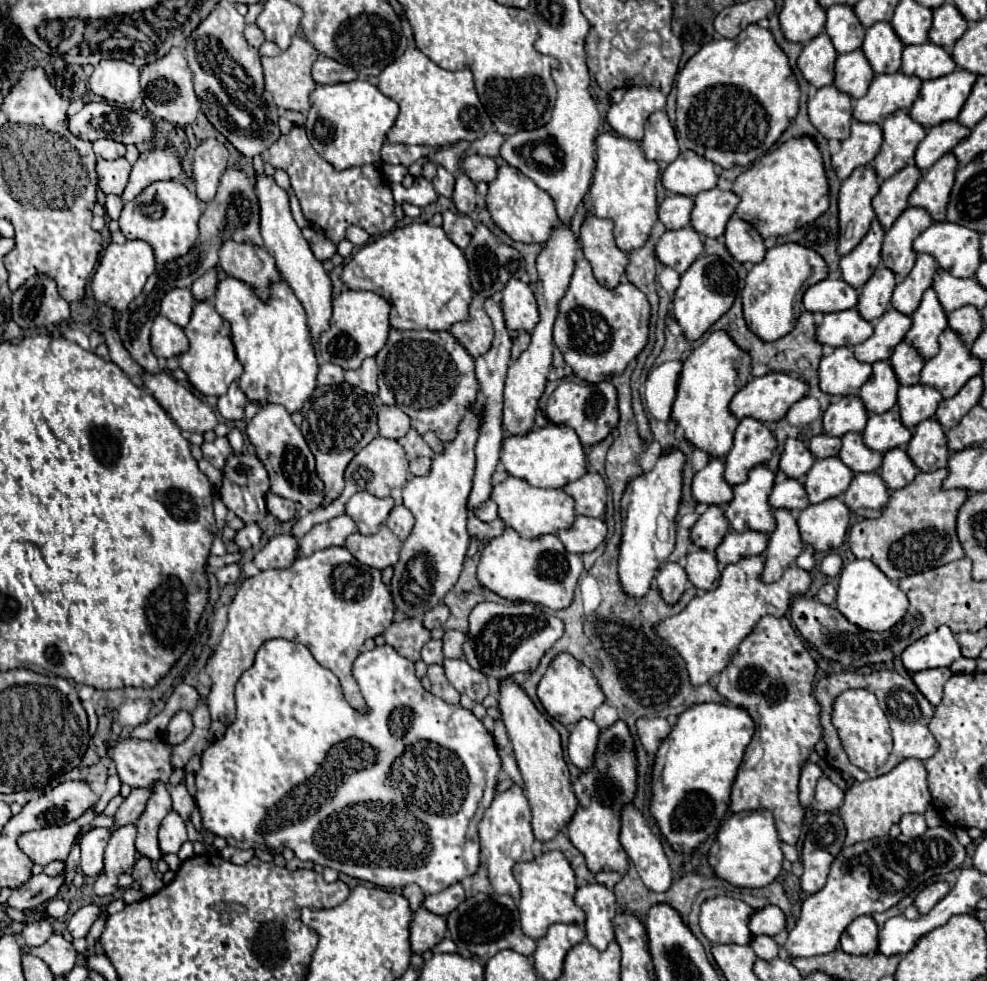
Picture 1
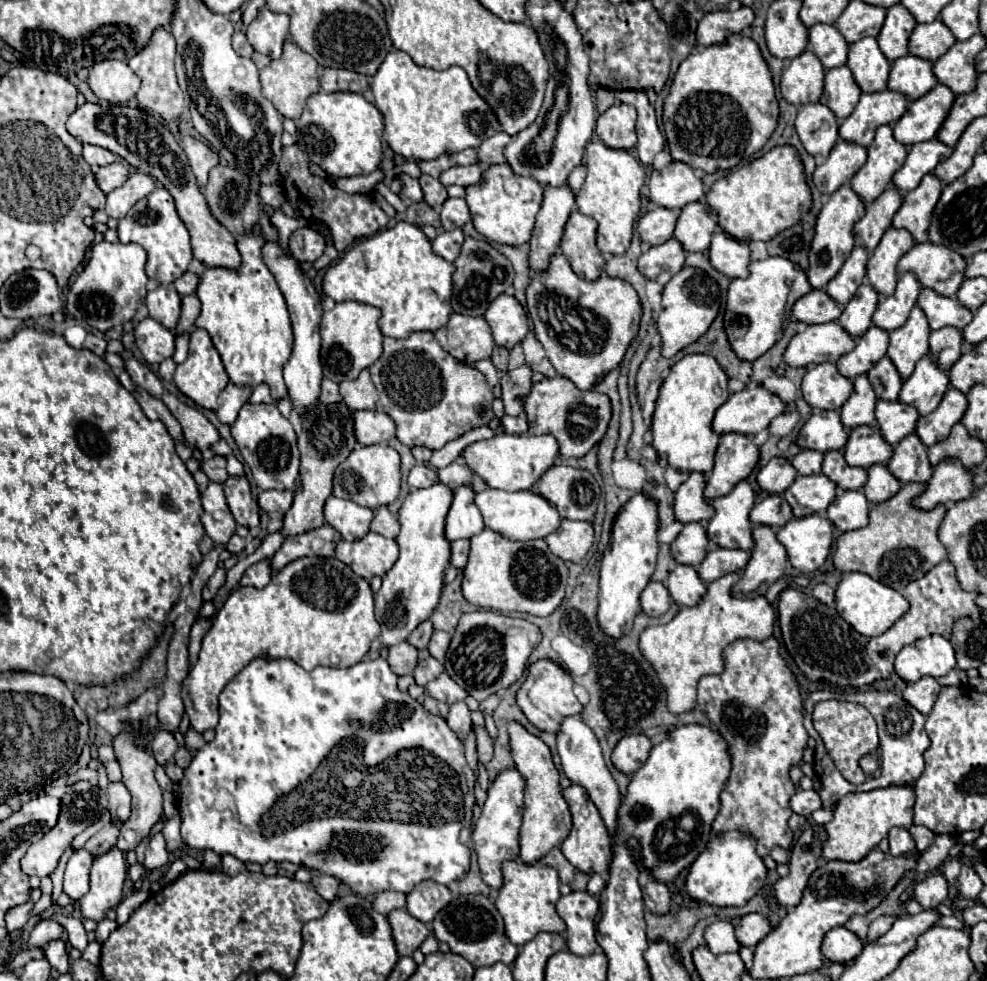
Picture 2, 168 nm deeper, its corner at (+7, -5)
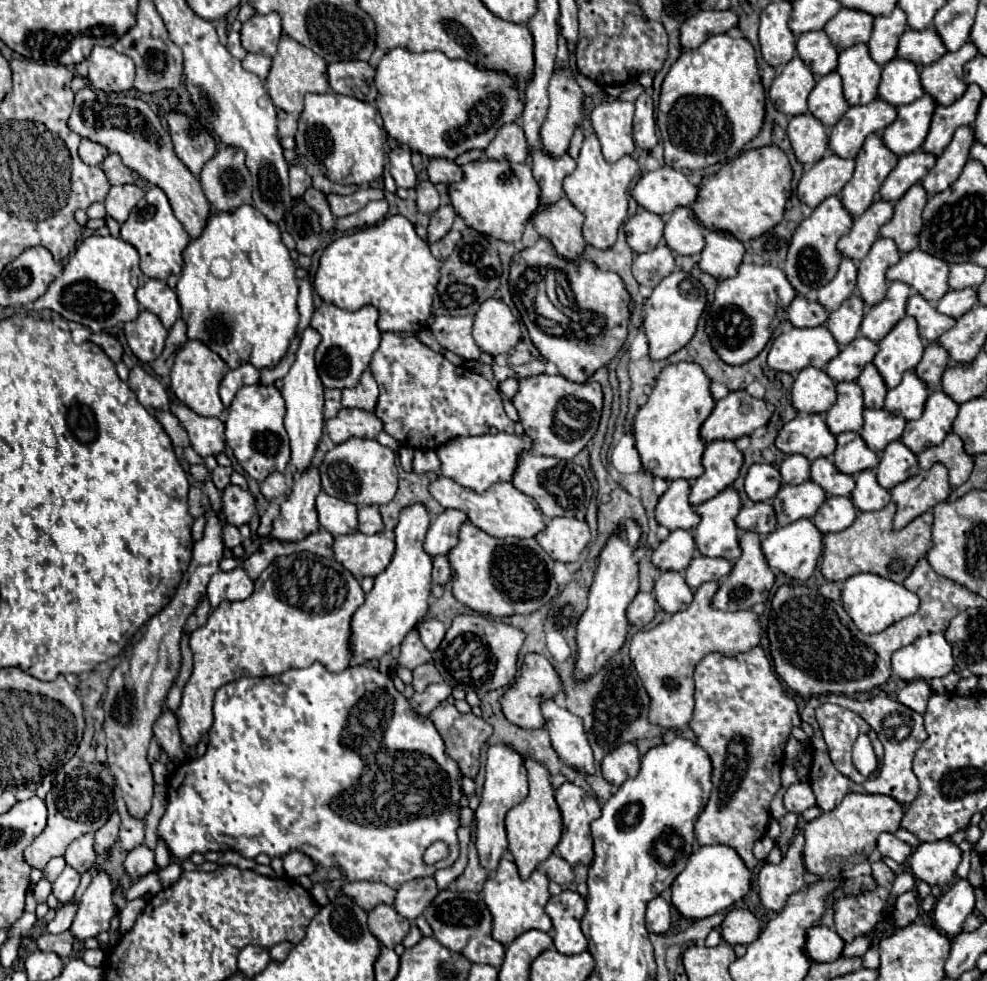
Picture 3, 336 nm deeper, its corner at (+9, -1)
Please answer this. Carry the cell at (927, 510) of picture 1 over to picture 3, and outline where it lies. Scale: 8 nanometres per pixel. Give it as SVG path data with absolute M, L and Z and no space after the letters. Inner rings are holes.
M889 502L885 508L877 512L861 512L849 528L835 534L825 534L823 564L821 564L823 576L833 582L843 582L853 574L871 572L901 584L909 576L909 572L915 568L917 560L923 558L933 546L933 540L931 540L933 512L925 512L917 516L899 532L893 530L893 514L895 514L895 504Z

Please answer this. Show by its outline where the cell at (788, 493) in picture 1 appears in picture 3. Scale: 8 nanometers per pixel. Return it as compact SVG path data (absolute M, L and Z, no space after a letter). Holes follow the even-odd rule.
M755 502L751 506L743 506L735 522L741 530L753 530L757 534L769 534L777 528L777 518L773 516L773 506L769 502Z

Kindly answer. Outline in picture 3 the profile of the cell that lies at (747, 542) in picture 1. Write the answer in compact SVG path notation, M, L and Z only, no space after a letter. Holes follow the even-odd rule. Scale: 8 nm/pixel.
M697 556L689 568L685 570L685 582L695 590L703 582L709 582L713 578L725 578L731 572L733 564L725 558L711 558L711 556Z

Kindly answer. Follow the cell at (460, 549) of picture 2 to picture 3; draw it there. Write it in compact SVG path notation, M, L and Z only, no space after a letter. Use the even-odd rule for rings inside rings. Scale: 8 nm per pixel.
M435 556L433 558L433 582L435 584L447 584L451 580L451 564L449 558L443 556Z

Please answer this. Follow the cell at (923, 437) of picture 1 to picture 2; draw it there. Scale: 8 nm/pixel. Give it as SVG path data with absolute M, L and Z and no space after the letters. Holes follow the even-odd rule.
M909 434L895 446L887 468L901 484L927 482L933 472L933 466L927 460L927 448L915 434Z

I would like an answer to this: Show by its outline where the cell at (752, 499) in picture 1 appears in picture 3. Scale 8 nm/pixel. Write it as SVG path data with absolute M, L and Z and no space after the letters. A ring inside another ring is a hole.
M733 486L725 488L715 498L699 504L695 510L701 516L701 522L695 528L695 544L697 544L699 552L705 554L705 556L721 556L721 558L727 558L727 560L735 562L741 556L741 546L737 544L739 528L735 524L735 518L741 510L741 498L739 498L737 488L733 488Z

